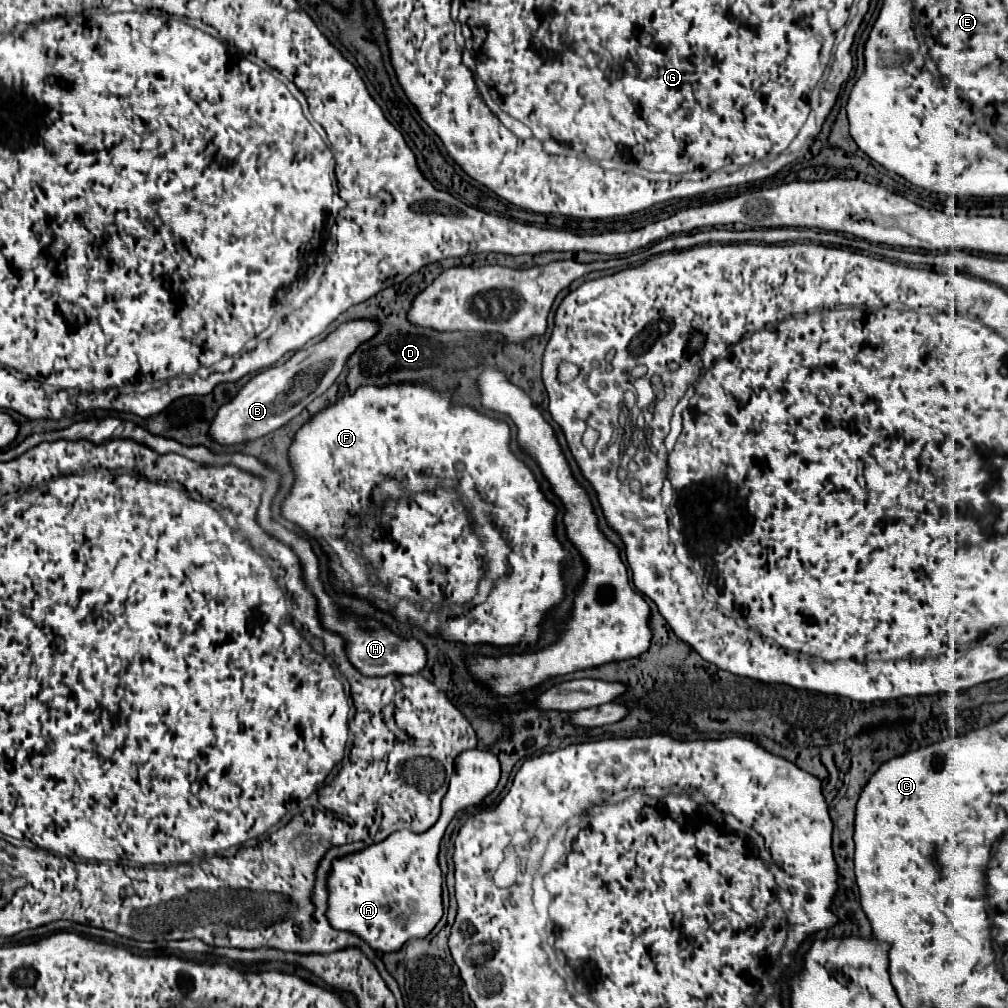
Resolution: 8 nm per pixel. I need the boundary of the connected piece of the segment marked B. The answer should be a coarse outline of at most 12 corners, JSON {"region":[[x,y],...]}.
{"region":[[340,324],[254,376],[210,426],[222,446],[288,424],[378,332]]}

